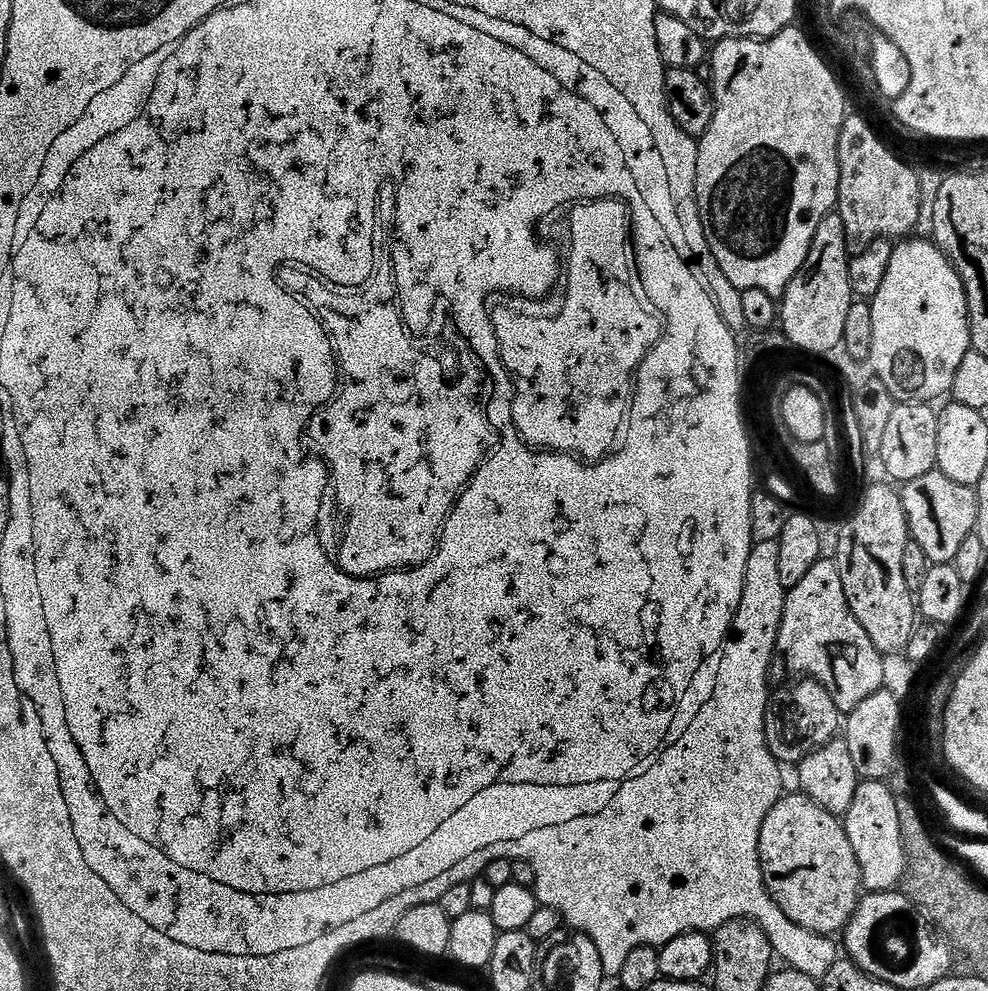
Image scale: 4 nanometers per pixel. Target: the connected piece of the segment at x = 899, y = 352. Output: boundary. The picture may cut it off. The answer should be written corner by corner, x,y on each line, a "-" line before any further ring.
905,239
893,247
882,286
870,300
873,312
871,371
901,404
927,404
936,402
939,396
947,397
952,390
953,376
972,347
968,299
962,278
931,239
916,239

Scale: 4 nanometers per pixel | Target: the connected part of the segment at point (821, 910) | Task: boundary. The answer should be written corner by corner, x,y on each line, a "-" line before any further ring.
781,795
780,801
768,811
762,822
758,854
760,869
764,875
764,885
774,898
774,902
778,902
782,914
790,918
790,922
811,932
835,937
843,933
849,916
856,911
856,906
862,899
858,858
854,854
854,846
850,846
850,838
846,834
843,823
837,817
822,810
822,806
815,804
809,796
788,795

